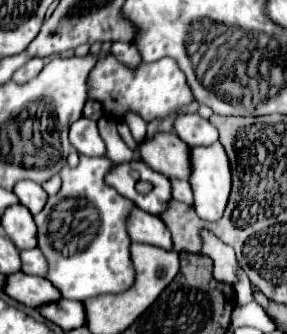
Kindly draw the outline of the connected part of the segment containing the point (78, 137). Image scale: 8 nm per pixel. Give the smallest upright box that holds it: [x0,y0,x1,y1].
[70,117,106,157]

